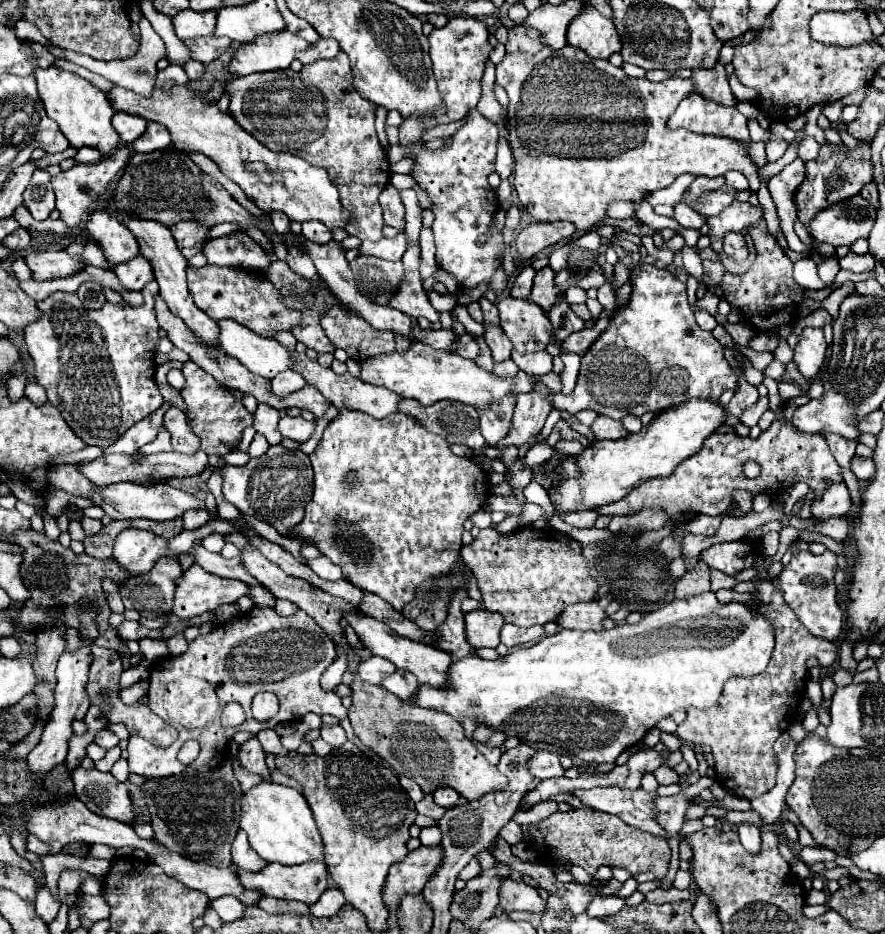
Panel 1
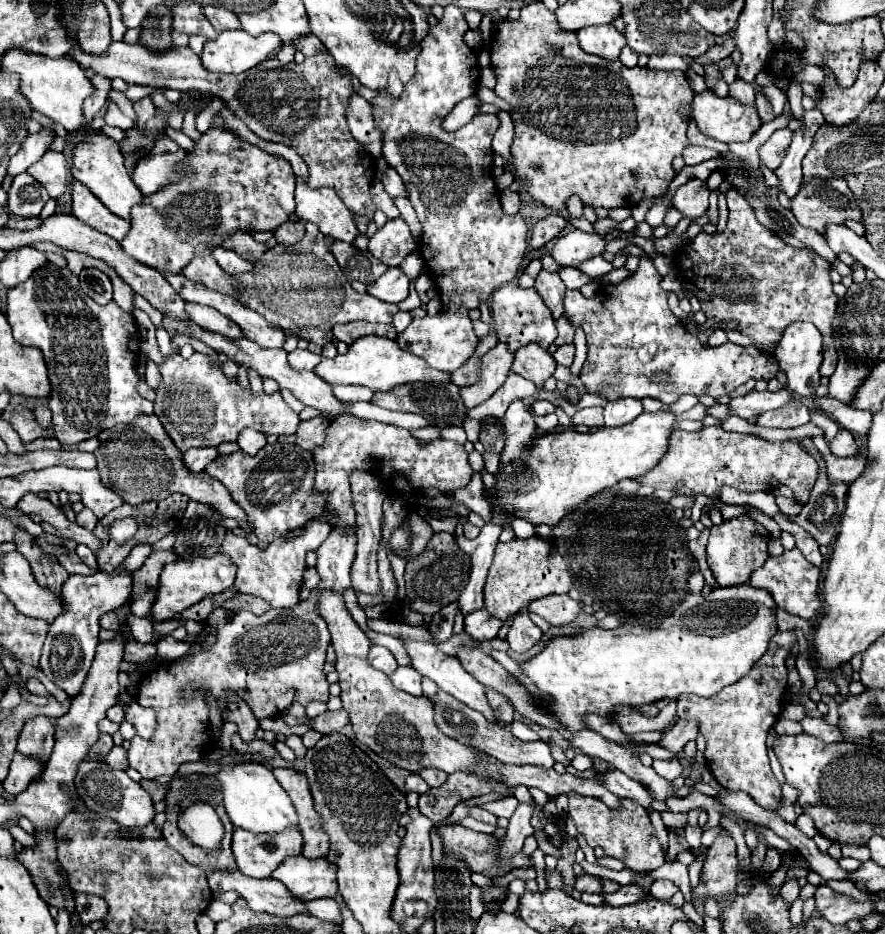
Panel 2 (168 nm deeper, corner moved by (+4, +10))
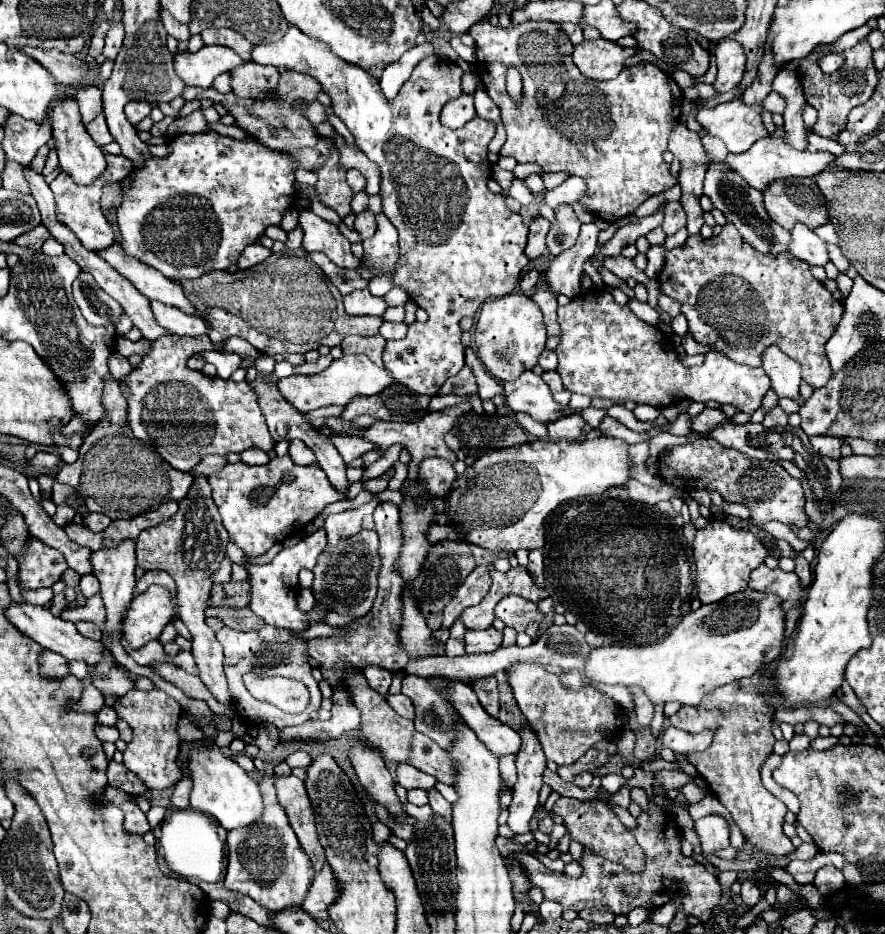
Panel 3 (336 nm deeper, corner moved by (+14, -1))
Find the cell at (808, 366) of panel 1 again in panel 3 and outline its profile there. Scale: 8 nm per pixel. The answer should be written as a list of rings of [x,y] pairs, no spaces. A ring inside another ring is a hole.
[[[769,346],[763,354],[761,368],[771,378],[771,390],[779,398],[799,398],[801,366],[789,358],[779,346]]]

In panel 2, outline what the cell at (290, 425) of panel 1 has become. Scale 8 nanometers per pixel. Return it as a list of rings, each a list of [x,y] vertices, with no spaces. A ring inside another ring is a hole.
[[[193,353],[189,359],[181,355],[167,357],[159,365],[159,371],[163,383],[155,391],[155,413],[179,451],[237,441],[237,435],[245,427],[271,435],[293,435],[299,427],[299,415],[283,401],[279,391],[275,395],[259,393],[255,397],[251,389],[241,389],[237,381],[227,381],[223,371],[215,369],[203,353]]]

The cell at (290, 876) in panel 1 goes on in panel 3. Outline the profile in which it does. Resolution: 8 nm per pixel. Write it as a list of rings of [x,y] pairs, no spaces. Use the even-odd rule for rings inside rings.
[[[325,862],[323,870],[315,874],[315,880],[307,892],[307,898],[303,902],[303,910],[311,914],[313,918],[329,918],[327,908],[337,898],[337,878],[333,878],[333,870],[329,870],[328,862]]]

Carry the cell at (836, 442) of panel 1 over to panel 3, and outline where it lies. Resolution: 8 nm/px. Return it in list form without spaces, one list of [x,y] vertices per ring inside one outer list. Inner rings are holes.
[[[777,405],[765,415],[762,424],[768,430],[771,430],[771,428],[777,428],[777,426],[783,428],[783,426],[788,425],[788,415],[779,405]]]

